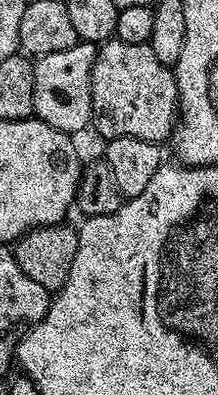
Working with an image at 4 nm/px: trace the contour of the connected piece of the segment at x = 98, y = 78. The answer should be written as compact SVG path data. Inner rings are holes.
M117 39L101 42L92 63L92 129L102 136L131 137L155 143L173 134L178 120L178 92L173 68L160 59L147 43L124 43Z

